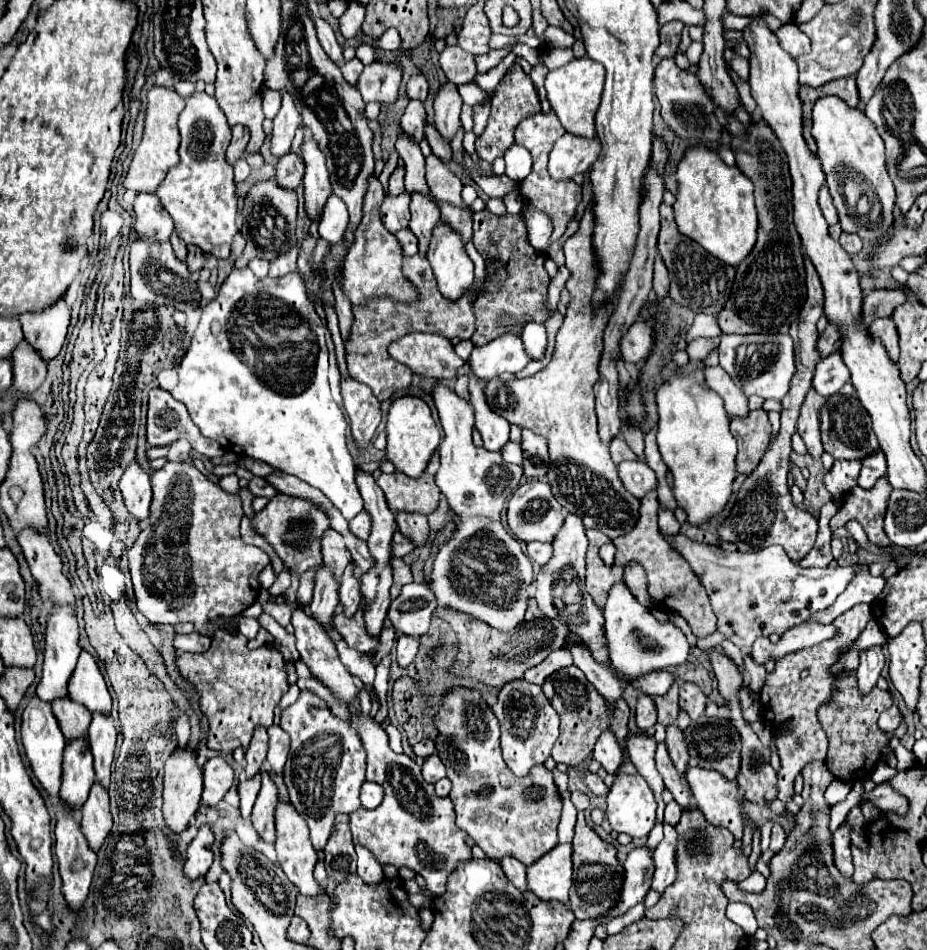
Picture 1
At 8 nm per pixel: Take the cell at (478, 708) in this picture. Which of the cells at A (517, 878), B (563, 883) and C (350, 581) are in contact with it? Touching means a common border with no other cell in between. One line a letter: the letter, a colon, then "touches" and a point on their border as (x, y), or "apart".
A: touches (513, 857)
B: touches (543, 855)
C: apart

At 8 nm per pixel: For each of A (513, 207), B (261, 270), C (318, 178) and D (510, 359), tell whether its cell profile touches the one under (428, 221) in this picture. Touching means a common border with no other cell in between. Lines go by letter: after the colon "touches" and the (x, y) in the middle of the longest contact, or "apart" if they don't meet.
A: apart
B: apart
C: apart
D: apart

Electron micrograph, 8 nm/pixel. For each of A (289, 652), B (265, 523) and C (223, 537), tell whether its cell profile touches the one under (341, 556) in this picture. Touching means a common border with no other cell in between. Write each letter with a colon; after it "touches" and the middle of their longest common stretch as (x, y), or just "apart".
A: apart
B: touches (320, 544)
C: apart

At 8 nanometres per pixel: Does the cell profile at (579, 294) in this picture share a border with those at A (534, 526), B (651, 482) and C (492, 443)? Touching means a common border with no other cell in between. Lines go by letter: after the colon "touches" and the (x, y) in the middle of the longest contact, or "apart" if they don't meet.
A: touches (556, 499)
B: touches (623, 485)
C: touches (492, 409)

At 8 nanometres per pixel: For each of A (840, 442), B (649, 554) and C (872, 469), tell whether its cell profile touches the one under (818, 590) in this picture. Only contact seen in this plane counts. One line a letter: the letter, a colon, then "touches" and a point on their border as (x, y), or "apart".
A: apart
B: touches (699, 580)
C: apart

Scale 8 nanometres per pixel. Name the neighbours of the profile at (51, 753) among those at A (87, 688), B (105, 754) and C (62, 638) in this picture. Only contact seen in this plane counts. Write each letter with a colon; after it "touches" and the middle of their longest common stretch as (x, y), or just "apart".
A: apart
B: apart
C: touches (42, 699)

